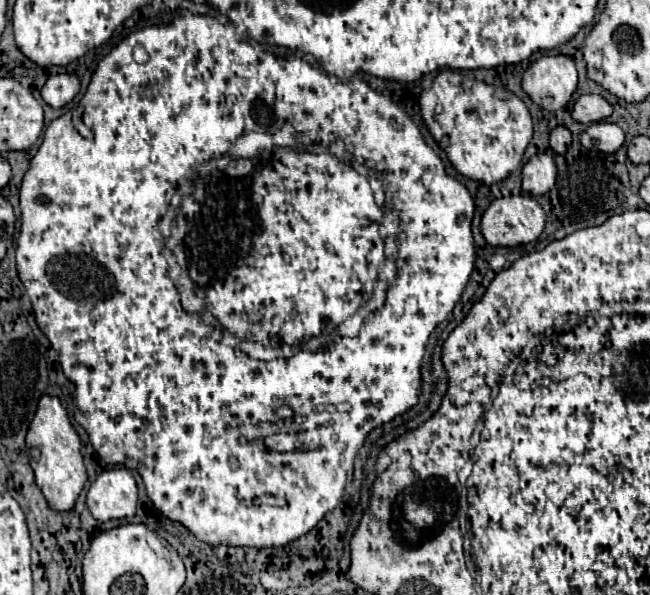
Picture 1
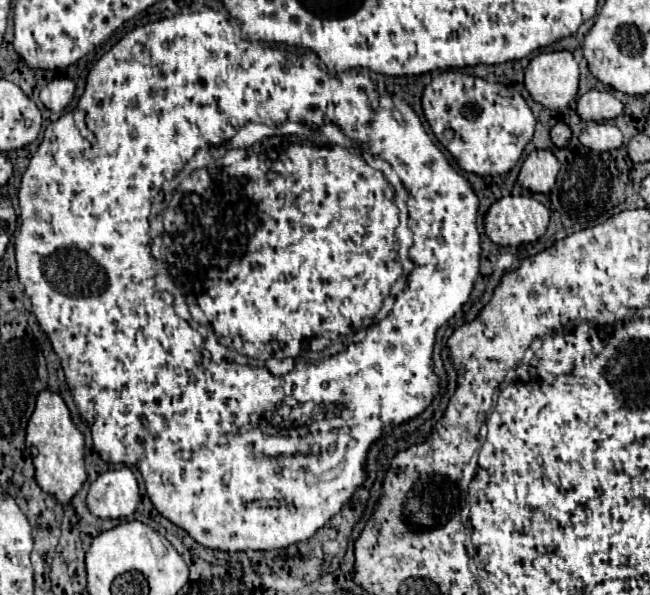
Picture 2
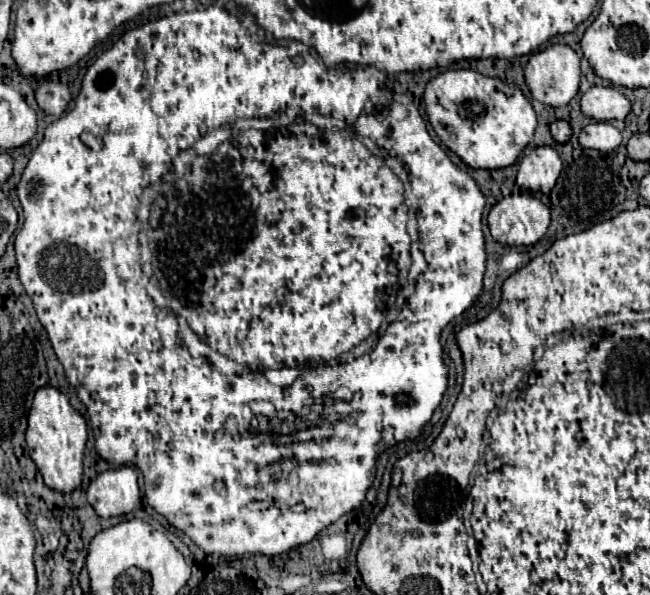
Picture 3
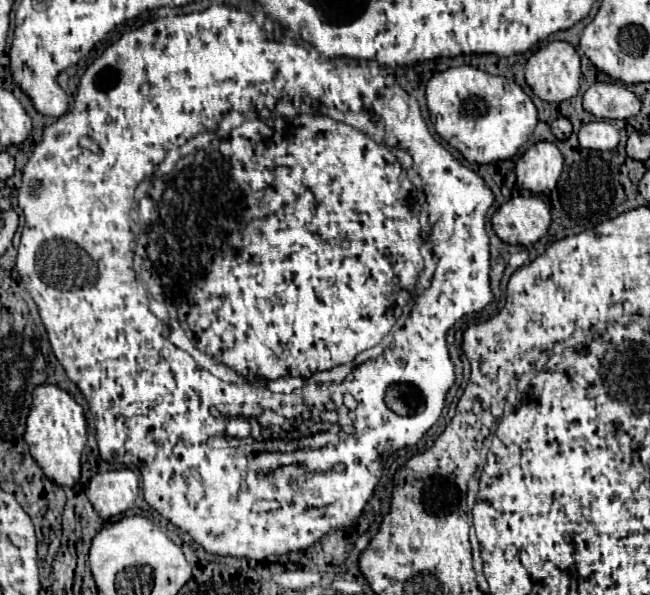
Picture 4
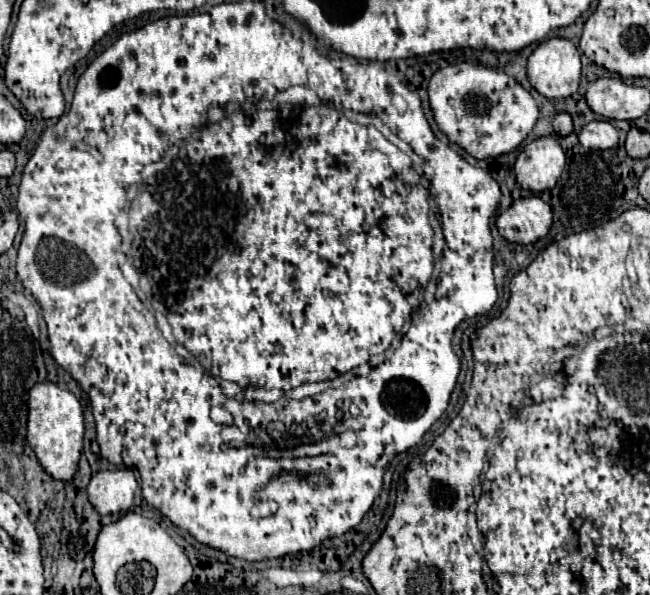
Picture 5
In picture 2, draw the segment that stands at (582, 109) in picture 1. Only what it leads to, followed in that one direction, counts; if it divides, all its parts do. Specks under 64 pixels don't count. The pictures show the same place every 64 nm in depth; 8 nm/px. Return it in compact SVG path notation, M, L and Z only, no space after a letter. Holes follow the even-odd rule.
M590 90L578 98L576 114L582 120L594 120L594 122L612 120L622 114L622 102L616 100L610 92Z

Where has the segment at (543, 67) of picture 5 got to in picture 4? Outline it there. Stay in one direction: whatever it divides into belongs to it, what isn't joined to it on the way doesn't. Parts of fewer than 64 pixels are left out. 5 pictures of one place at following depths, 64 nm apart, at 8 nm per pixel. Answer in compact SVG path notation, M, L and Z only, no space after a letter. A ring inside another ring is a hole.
M554 40L550 44L546 44L544 48L536 50L526 66L526 82L532 88L532 92L544 100L544 102L564 102L572 96L578 94L578 84L580 84L580 56L574 50L574 46L570 46L568 42L560 42Z

